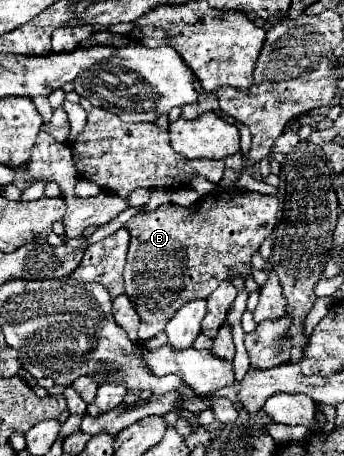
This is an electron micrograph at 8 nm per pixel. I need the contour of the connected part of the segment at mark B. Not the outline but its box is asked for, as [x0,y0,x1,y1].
[123,188,279,340]

